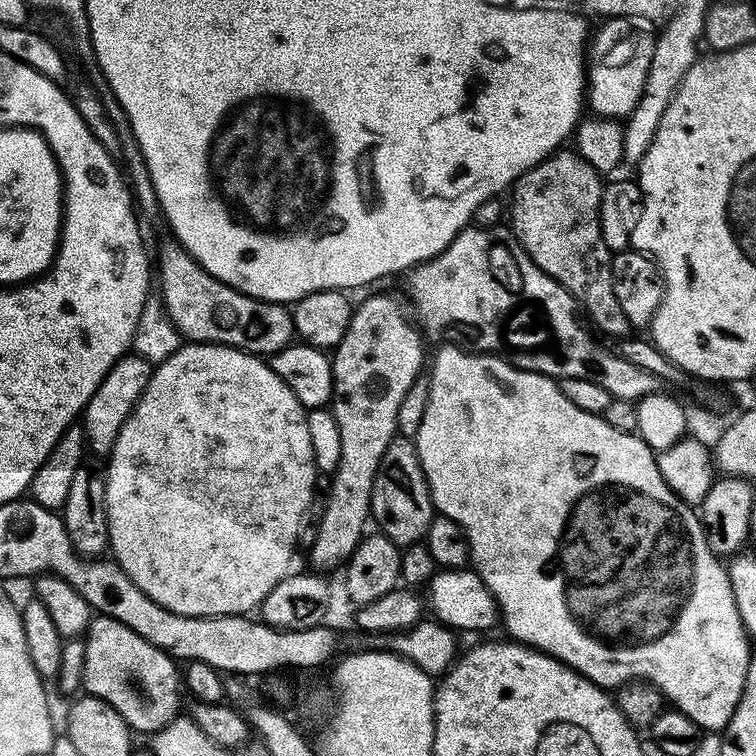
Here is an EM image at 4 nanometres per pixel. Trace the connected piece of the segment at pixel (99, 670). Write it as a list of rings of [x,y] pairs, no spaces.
[[[99,614],[93,615],[82,639],[86,646],[83,691],[114,706],[114,710],[122,714],[129,728],[137,733],[155,734],[181,711],[181,669],[177,661],[158,650],[158,646],[146,642],[146,638],[139,634],[134,634],[130,626],[122,626],[122,622],[115,618]]]

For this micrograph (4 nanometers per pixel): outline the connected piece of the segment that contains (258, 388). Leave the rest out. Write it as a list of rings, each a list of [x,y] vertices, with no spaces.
[[[185,343],[153,367],[142,398],[134,406],[130,418],[126,418],[112,447],[106,464],[108,548],[134,586],[138,586],[142,594],[154,598],[158,606],[166,606],[166,610],[174,610],[174,614],[183,616],[243,616],[259,609],[266,594],[278,586],[282,577],[289,575],[296,539],[300,536],[300,523],[312,504],[316,478],[318,471],[307,429],[306,409],[270,364],[250,352],[228,348],[224,344]]]

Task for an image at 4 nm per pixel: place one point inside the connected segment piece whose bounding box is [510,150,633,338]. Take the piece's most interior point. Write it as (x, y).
(555, 211)

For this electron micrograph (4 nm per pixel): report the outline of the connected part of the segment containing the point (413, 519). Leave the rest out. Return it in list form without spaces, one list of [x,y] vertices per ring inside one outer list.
[[[397,435],[396,439],[386,446],[382,462],[378,462],[378,474],[374,478],[372,491],[371,519],[383,535],[389,536],[398,546],[419,544],[430,530],[434,515],[432,492],[422,470],[415,443],[407,436]]]

